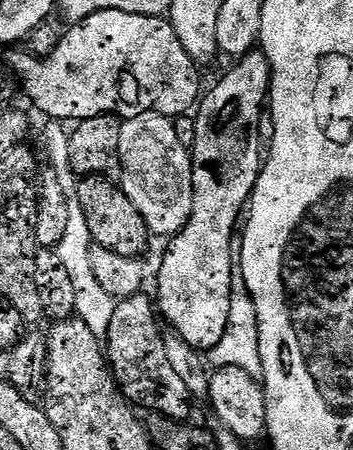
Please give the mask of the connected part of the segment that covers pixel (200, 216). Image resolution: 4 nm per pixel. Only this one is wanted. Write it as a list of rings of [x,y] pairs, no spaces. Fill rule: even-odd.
[[[252,52],[243,55],[234,63],[235,66],[211,91],[202,95],[201,101],[198,103],[197,111],[194,115],[195,123],[197,124],[197,144],[194,150],[191,151],[191,163],[193,164],[193,212],[189,216],[186,224],[179,229],[178,234],[170,239],[171,242],[167,246],[167,251],[163,254],[163,263],[159,266],[159,298],[157,297],[157,310],[161,315],[162,321],[174,333],[179,334],[200,352],[210,352],[214,346],[221,344],[221,336],[225,336],[225,328],[229,324],[229,304],[231,303],[231,281],[237,272],[237,262],[233,257],[233,247],[237,242],[237,227],[241,222],[241,215],[244,213],[245,207],[251,201],[251,193],[255,190],[255,185],[259,179],[259,171],[261,169],[261,154],[259,158],[259,121],[264,121],[265,107],[269,102],[269,87],[271,84],[271,65],[268,64],[267,58],[262,52]]]

